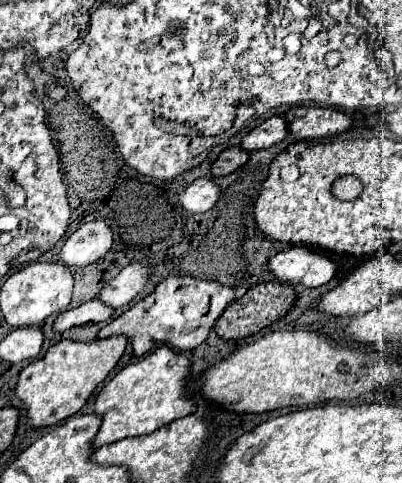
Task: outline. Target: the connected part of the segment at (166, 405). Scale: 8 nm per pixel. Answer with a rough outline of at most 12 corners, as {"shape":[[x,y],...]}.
{"shape":[[169,346],[101,390],[95,448],[193,414],[189,358]]}

